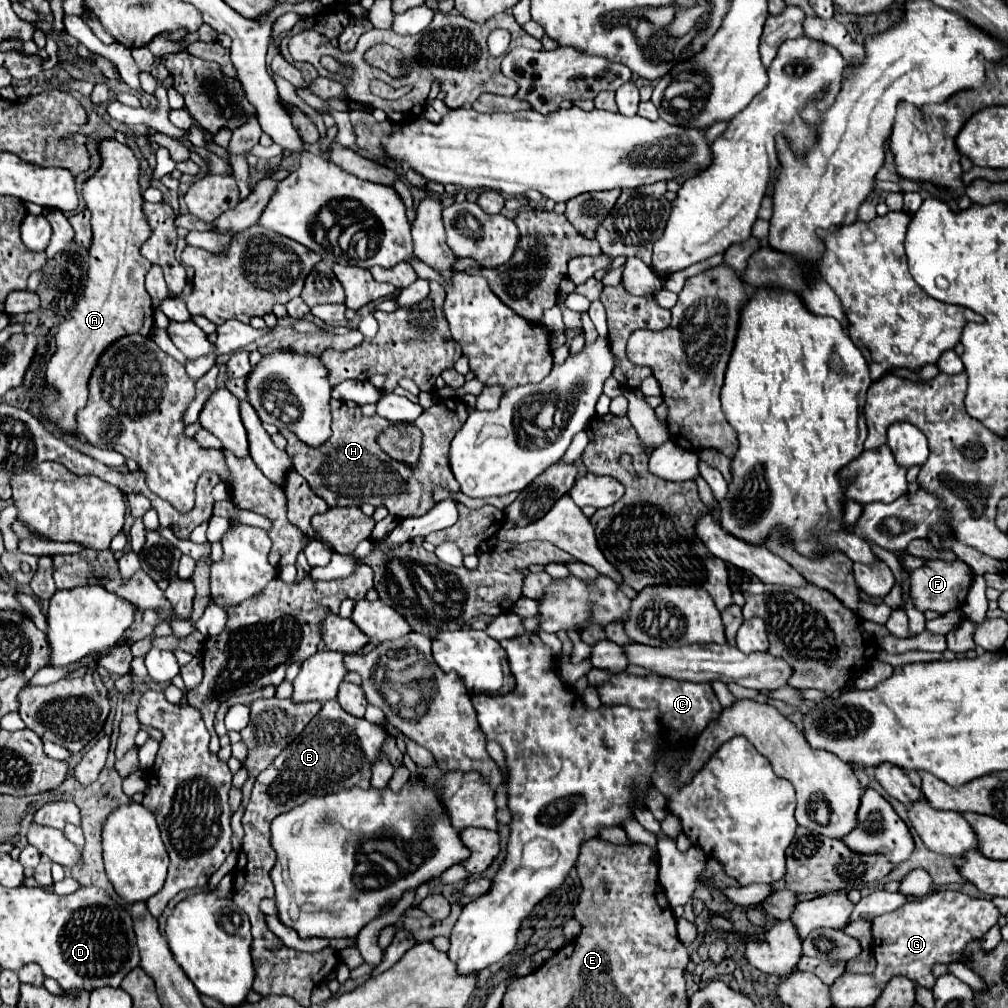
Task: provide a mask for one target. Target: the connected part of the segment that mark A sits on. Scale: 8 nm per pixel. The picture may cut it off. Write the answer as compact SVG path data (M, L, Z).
M114 139L102 141L100 153L102 153L102 167L84 183L84 189L82 189L82 197L88 205L88 211L92 213L92 233L94 233L92 247L90 247L90 269L88 269L86 289L84 289L80 303L74 309L74 315L58 327L58 335L56 335L58 347L46 367L46 385L58 393L58 399L52 405L42 405L42 399L38 397L38 401L34 401L28 409L32 417L52 421L62 433L72 435L82 443L88 443L88 441L86 441L86 437L82 437L76 431L76 413L82 407L86 407L88 379L90 379L90 373L94 371L94 365L98 363L98 357L112 345L112 341L118 341L118 337L126 337L132 333L148 335L148 331L154 325L152 323L154 309L150 303L150 295L146 293L146 287L144 287L144 277L150 269L150 261L146 261L140 255L142 243L148 241L148 237L150 237L150 225L142 211L144 197L142 197L142 191L138 185L140 163L128 145L122 145Z

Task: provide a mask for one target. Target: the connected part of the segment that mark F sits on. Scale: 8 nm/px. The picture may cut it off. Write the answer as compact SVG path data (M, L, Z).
M956 559L954 563L944 563L944 561L926 561L924 567L916 569L910 573L910 601L918 611L936 611L936 613L946 613L952 609L960 609L966 601L970 583L972 583L972 571L970 567Z

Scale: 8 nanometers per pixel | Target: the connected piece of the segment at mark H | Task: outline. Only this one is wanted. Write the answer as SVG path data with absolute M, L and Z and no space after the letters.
M332 399L332 437L312 449L304 445L300 439L294 437L294 433L280 429L280 435L286 437L288 441L288 457L294 461L296 471L308 481L310 489L318 493L330 507L350 507L350 505L382 505L388 511L400 513L400 519L404 517L418 517L428 513L434 503L432 503L432 489L436 485L448 487L452 491L458 491L458 483L454 475L450 473L450 461L448 461L448 451L450 451L450 441L458 433L458 429L466 423L468 417L468 407L462 401L454 399L444 399L436 403L434 407L426 409L414 425L422 429L424 433L424 445L422 445L422 455L420 463L416 469L410 469L394 459L390 459L376 443L376 437L380 431L384 431L390 423L382 419L380 415L366 417L362 415L360 407L348 401L336 401Z

